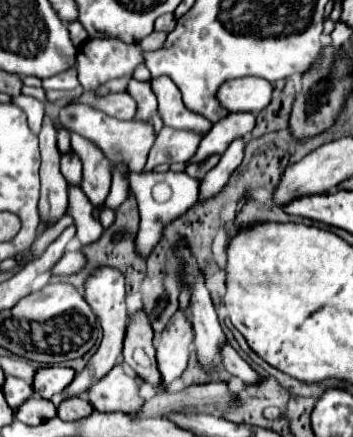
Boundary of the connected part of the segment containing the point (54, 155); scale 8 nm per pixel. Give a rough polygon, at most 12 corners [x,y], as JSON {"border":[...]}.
{"border":[[51,115],[43,117],[39,215],[57,223],[67,209],[67,181]]}

